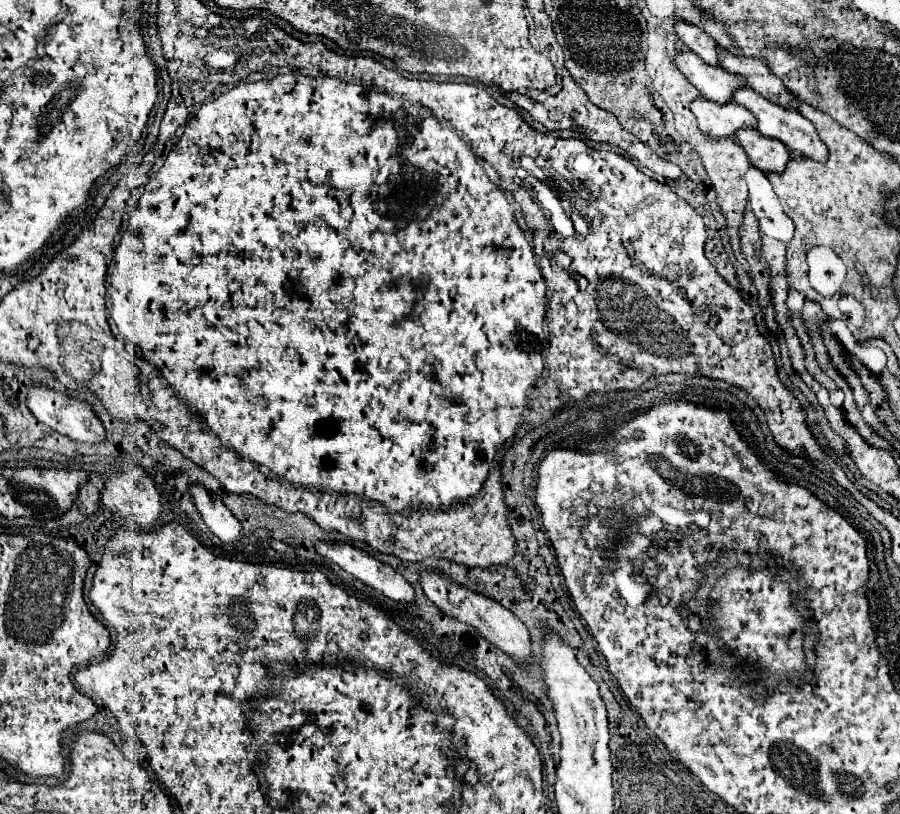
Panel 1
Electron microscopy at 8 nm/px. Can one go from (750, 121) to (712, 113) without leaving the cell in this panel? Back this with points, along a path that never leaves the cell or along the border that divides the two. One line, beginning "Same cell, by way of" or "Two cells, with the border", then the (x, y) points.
Same cell, by way of (740, 116)

